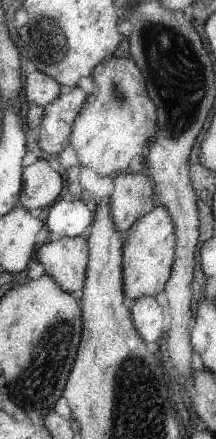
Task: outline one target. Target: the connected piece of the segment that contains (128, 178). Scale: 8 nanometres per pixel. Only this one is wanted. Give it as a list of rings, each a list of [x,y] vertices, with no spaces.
[[[125,171],[117,173],[113,179],[114,190],[109,198],[113,221],[120,231],[126,231],[136,223],[140,217],[147,215],[153,205],[153,189],[147,179],[146,172],[131,173]]]

